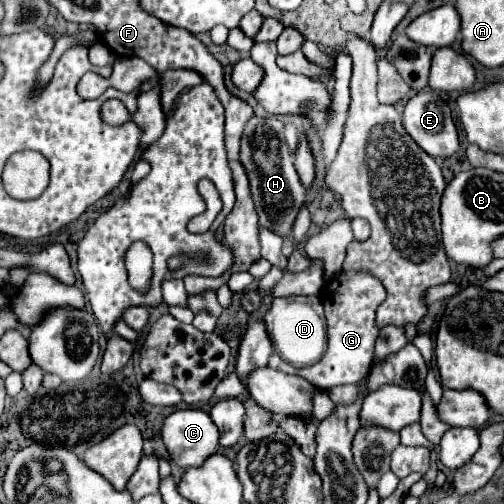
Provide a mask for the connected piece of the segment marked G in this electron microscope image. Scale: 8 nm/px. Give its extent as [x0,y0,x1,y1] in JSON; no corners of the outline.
[268,272,386,390]

